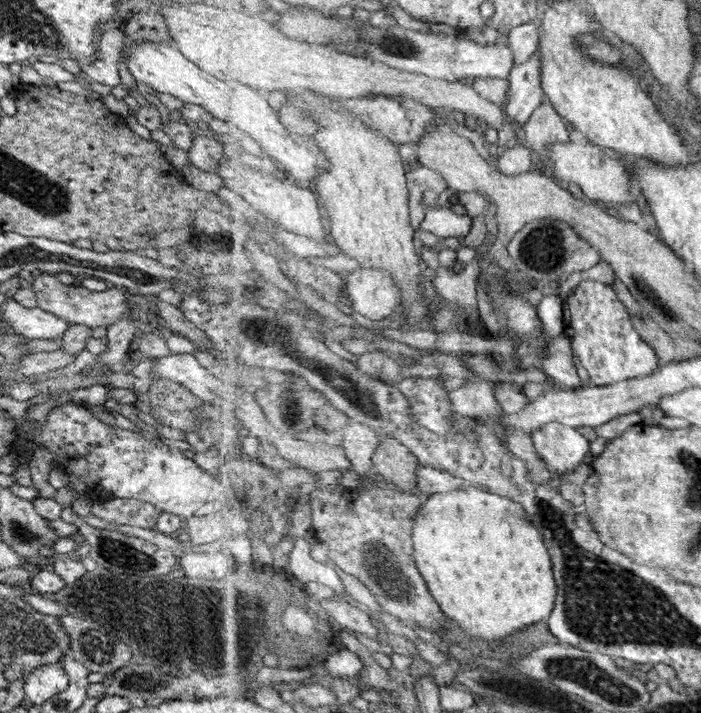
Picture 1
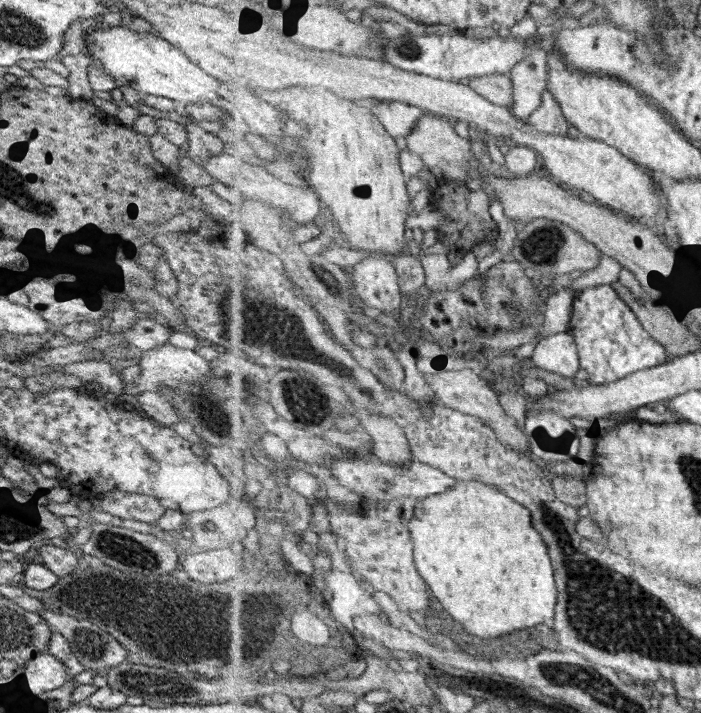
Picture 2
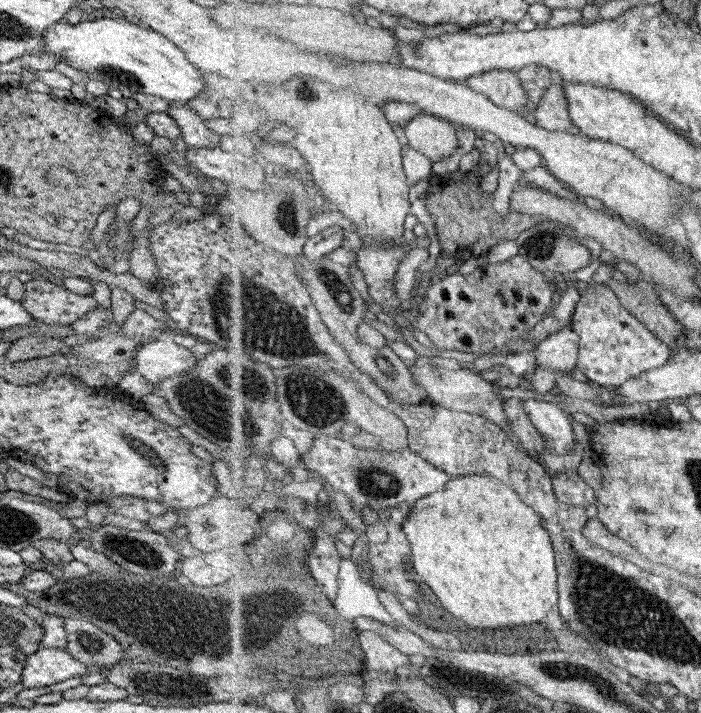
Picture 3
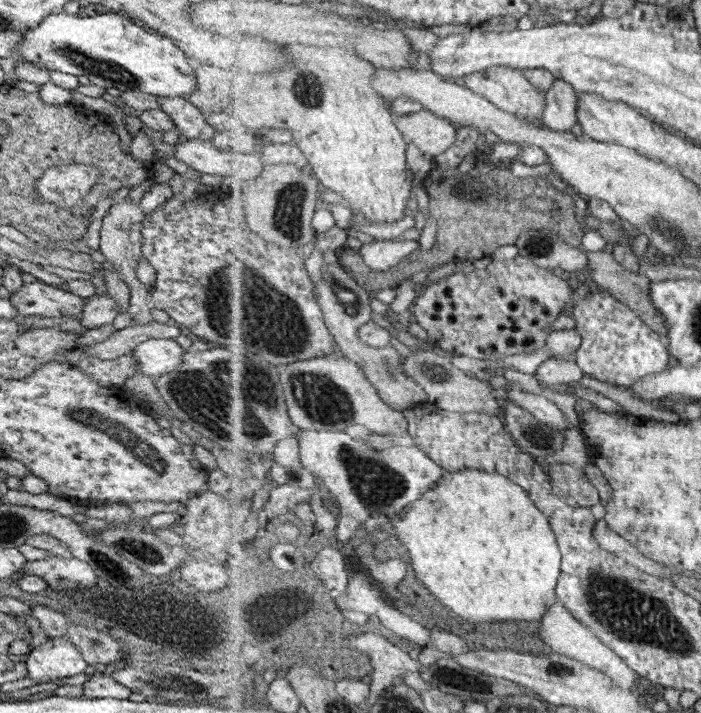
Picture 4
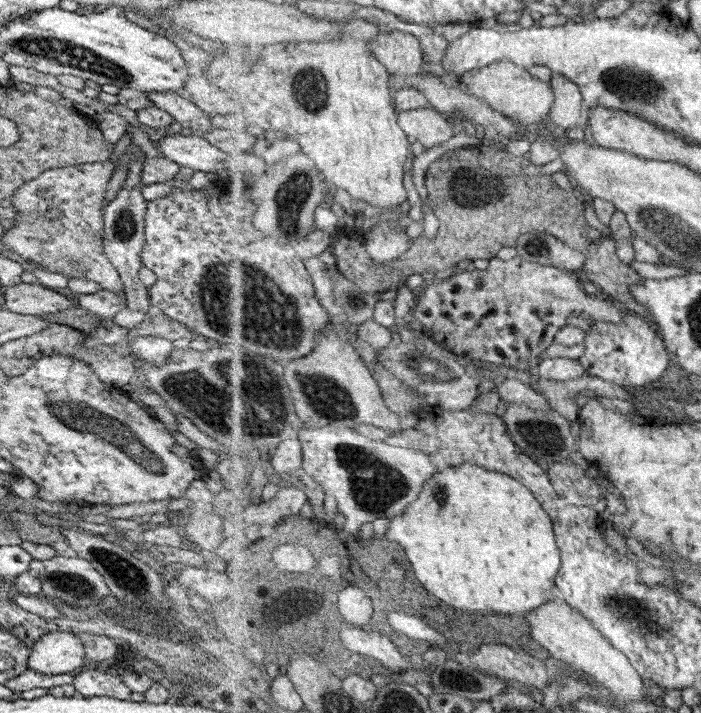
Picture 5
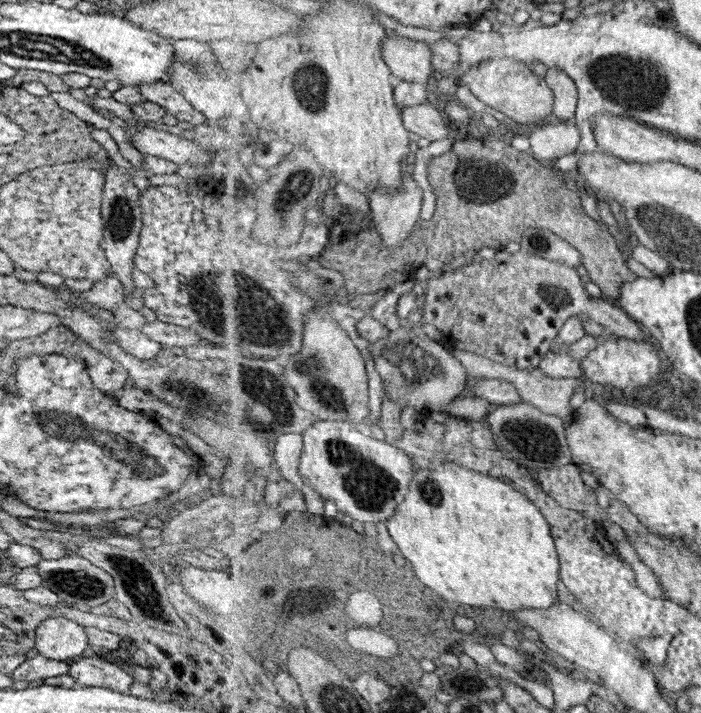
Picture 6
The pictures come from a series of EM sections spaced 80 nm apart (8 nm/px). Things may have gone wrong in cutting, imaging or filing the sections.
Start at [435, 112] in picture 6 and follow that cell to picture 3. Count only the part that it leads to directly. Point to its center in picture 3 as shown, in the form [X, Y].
[431, 135]

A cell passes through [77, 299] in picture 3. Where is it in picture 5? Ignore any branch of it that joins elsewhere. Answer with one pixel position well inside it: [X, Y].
[26, 299]

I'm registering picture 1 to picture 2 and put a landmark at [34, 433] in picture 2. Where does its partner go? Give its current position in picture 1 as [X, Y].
[41, 443]

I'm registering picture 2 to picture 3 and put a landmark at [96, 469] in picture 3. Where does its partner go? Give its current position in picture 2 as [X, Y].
[96, 469]

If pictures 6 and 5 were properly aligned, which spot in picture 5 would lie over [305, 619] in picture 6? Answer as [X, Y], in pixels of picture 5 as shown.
[304, 618]

